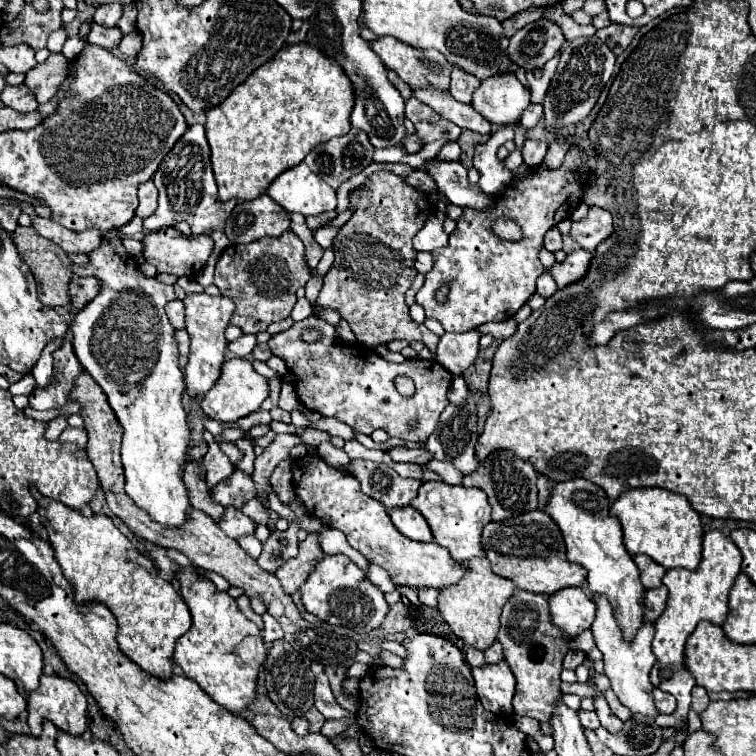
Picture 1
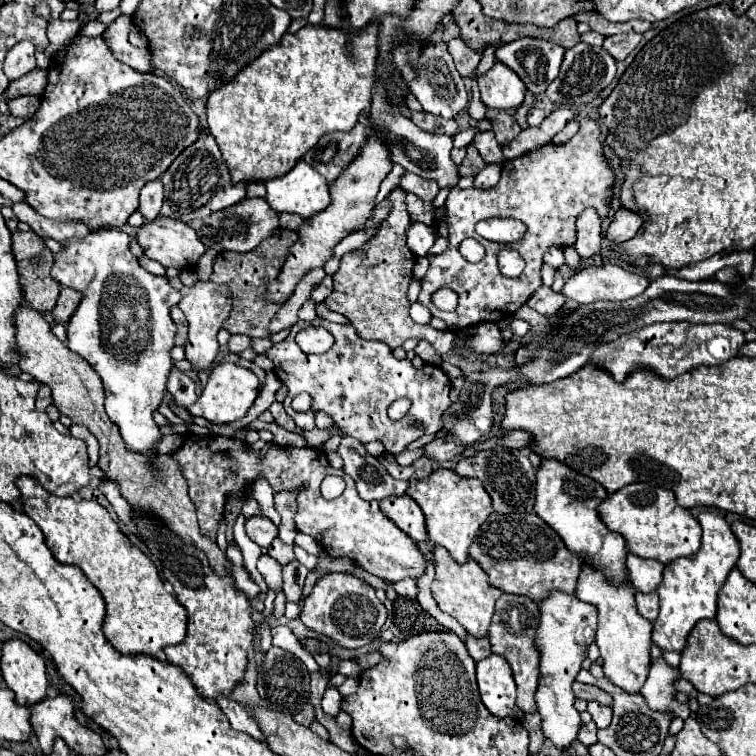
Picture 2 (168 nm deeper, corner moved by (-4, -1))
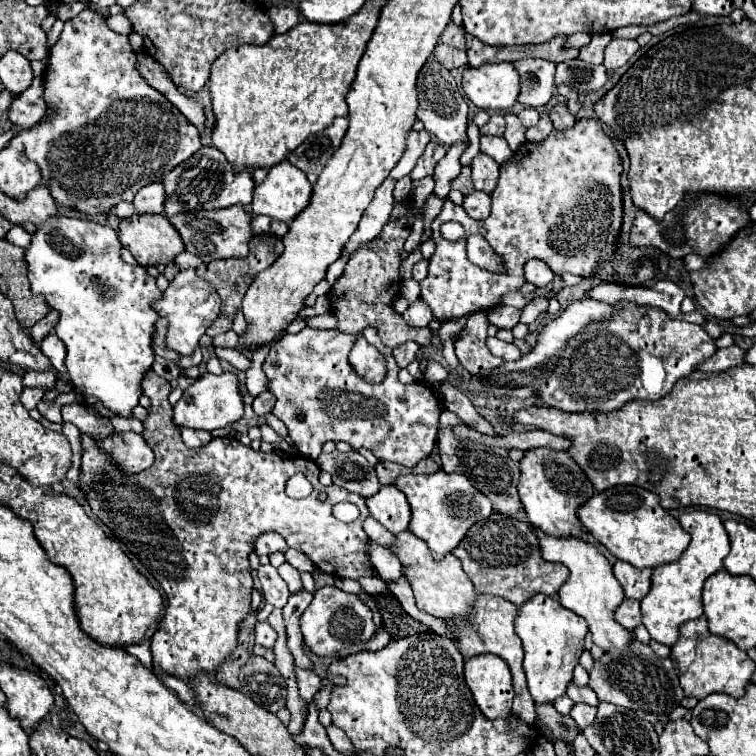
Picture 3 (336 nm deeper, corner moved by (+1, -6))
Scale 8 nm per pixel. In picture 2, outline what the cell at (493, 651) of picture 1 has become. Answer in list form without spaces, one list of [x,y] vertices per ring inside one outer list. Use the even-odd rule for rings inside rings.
[[[468,635],[468,637],[466,637],[466,649],[468,649],[468,653],[474,657],[474,661],[480,661],[480,659],[492,655],[492,647],[490,647],[488,637],[476,639],[476,637],[470,637],[470,635]]]

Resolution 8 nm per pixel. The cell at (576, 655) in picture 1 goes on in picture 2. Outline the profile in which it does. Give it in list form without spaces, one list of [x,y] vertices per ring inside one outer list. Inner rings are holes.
[[[562,591],[550,593],[546,601],[540,603],[540,625],[536,633],[538,651],[542,653],[540,661],[540,685],[536,691],[538,713],[542,715],[542,731],[544,735],[560,749],[566,751],[578,741],[578,731],[582,729],[580,713],[574,709],[574,693],[570,689],[578,671],[582,669],[582,661],[588,657],[588,647],[594,641],[598,625],[598,611],[590,603],[582,603],[576,595],[568,595]]]

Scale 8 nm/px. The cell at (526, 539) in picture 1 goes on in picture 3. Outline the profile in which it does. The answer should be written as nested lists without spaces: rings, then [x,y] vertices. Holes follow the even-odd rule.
[[[493,512],[487,520],[473,524],[459,546],[453,550],[453,556],[459,558],[461,568],[475,586],[475,592],[501,596],[515,606],[521,606],[539,592],[557,596],[561,582],[565,582],[569,576],[565,566],[549,564],[541,558],[541,552],[537,550],[537,538],[527,522],[519,522],[517,518],[497,512]]]

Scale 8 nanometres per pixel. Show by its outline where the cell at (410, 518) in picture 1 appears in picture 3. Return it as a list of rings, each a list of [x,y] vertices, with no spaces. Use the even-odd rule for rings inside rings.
[[[381,486],[377,494],[365,498],[369,514],[389,532],[399,534],[409,528],[409,504],[395,486]]]

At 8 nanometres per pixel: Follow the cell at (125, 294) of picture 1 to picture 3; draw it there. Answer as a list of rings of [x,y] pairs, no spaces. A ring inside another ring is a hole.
[[[61,212],[47,218],[47,222],[39,224],[31,234],[31,246],[25,252],[25,262],[31,292],[43,296],[47,306],[59,312],[55,334],[67,348],[65,366],[75,392],[95,396],[111,412],[129,418],[131,410],[139,404],[141,378],[155,358],[151,334],[157,314],[153,314],[151,302],[161,296],[155,278],[147,274],[145,266],[131,266],[121,260],[121,242],[113,228],[85,218],[69,218]]]

